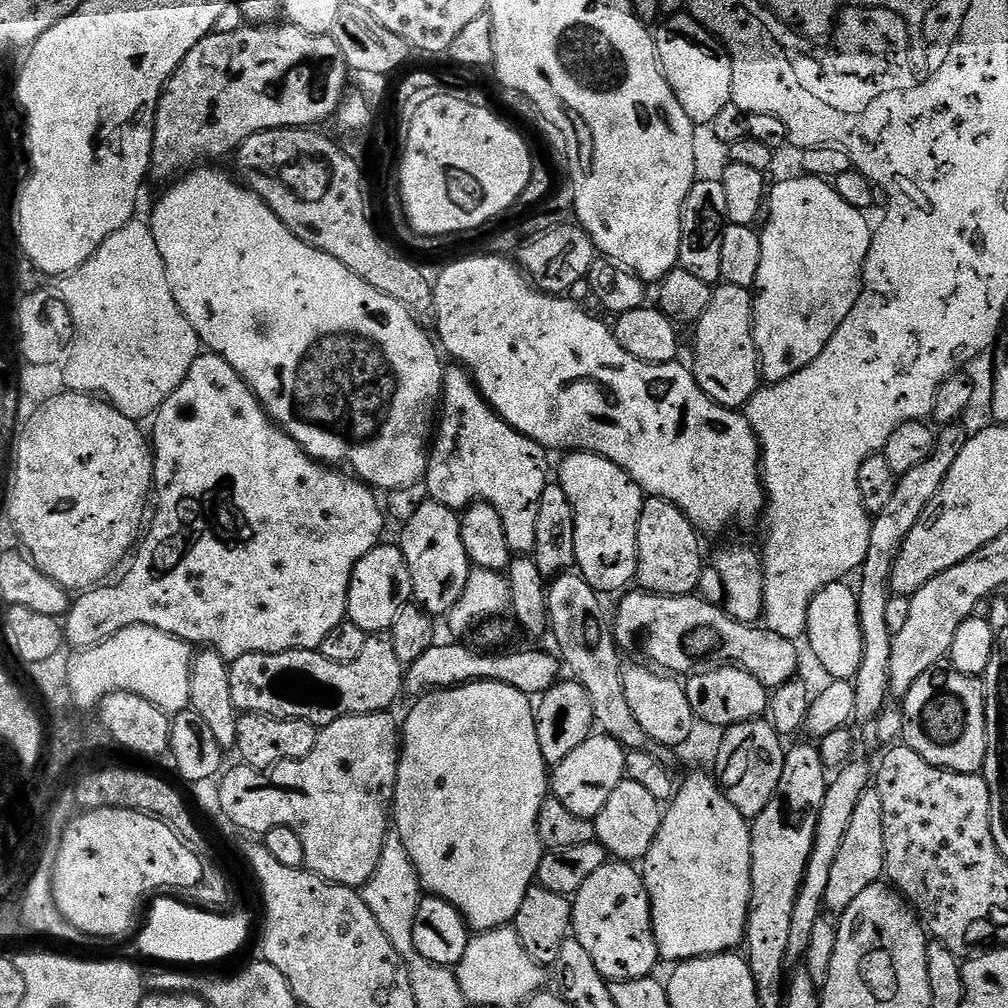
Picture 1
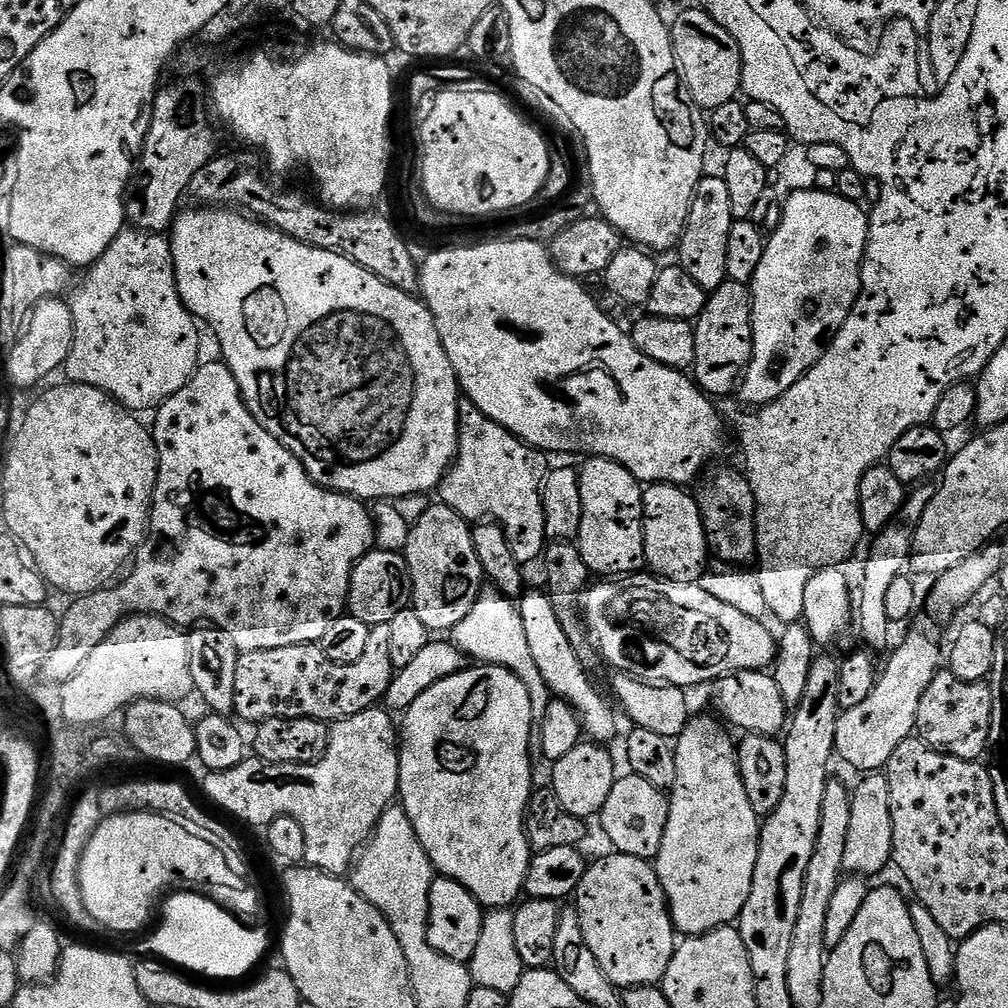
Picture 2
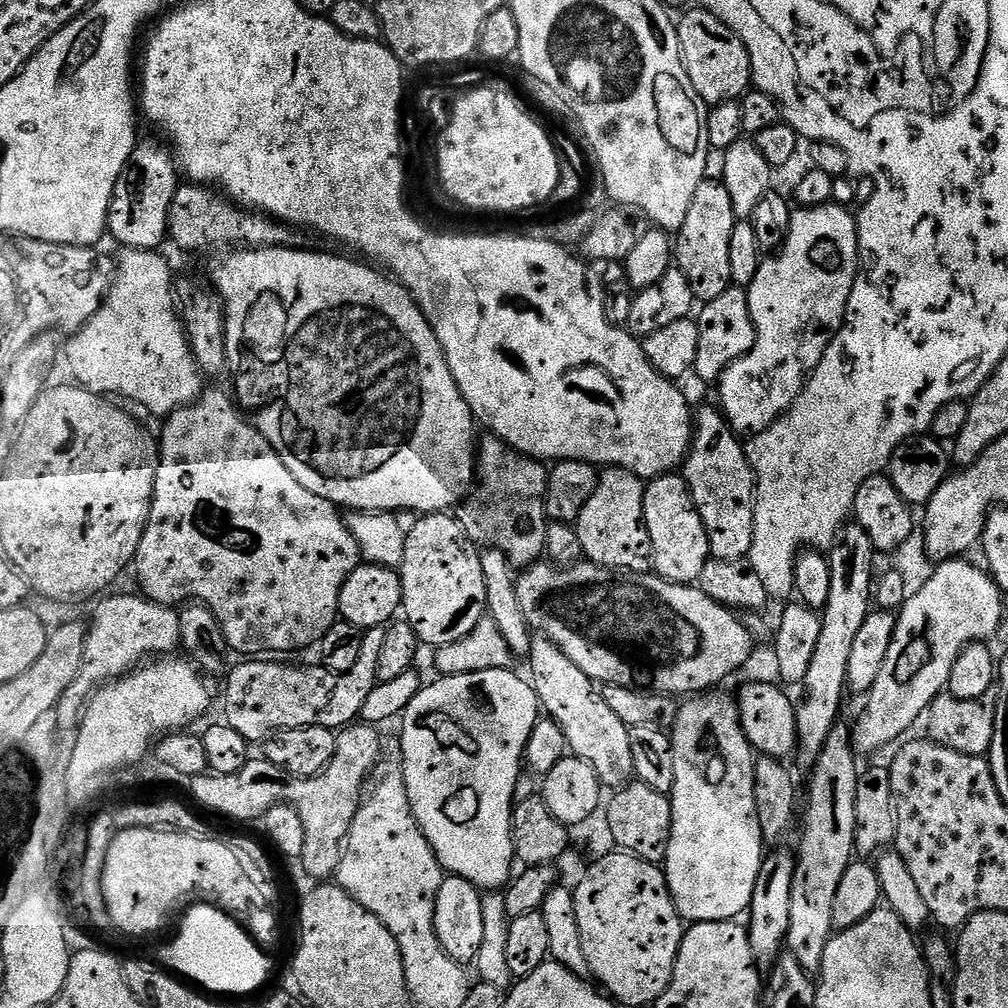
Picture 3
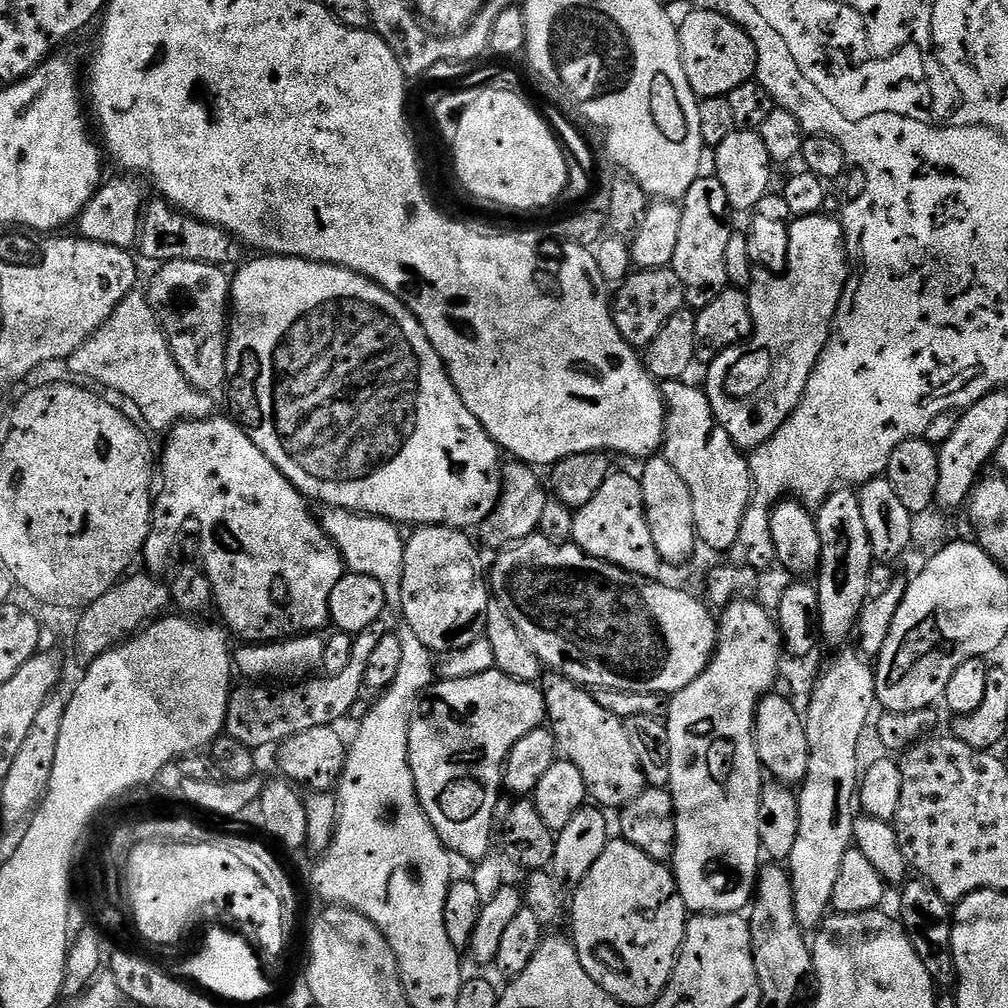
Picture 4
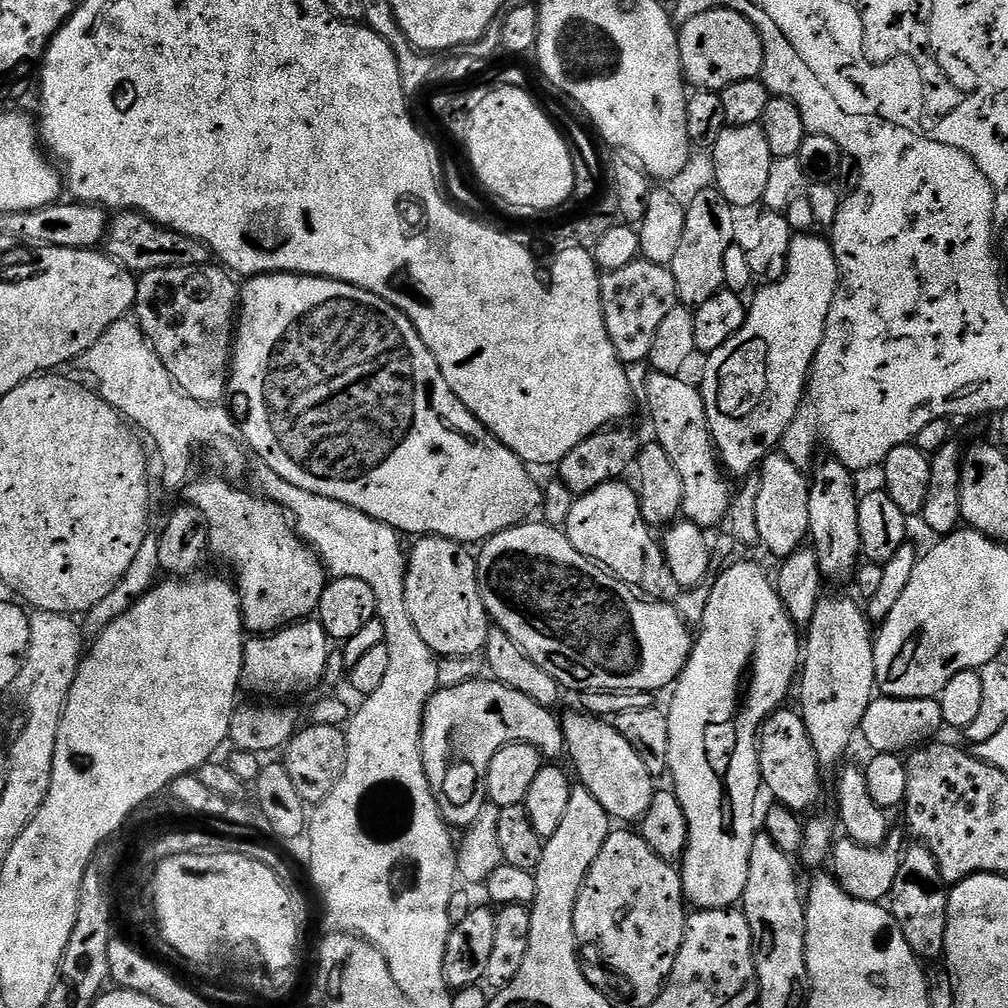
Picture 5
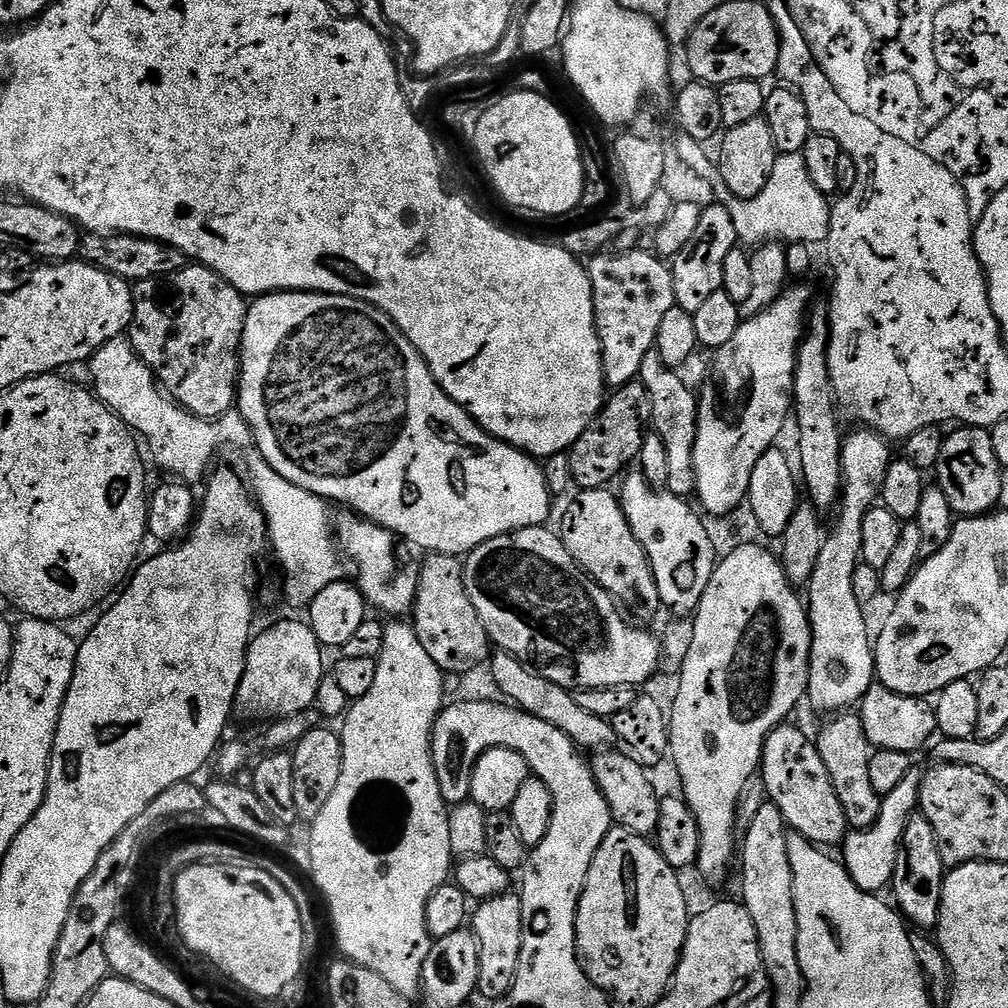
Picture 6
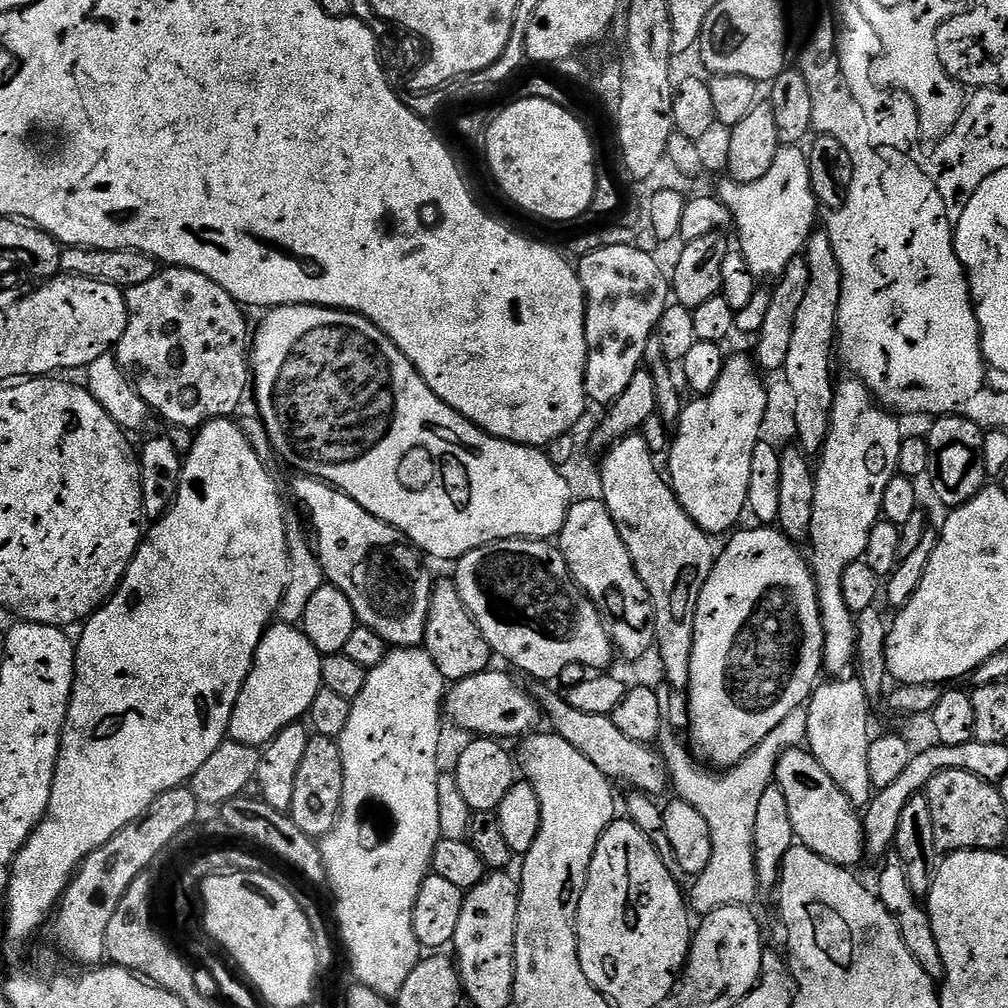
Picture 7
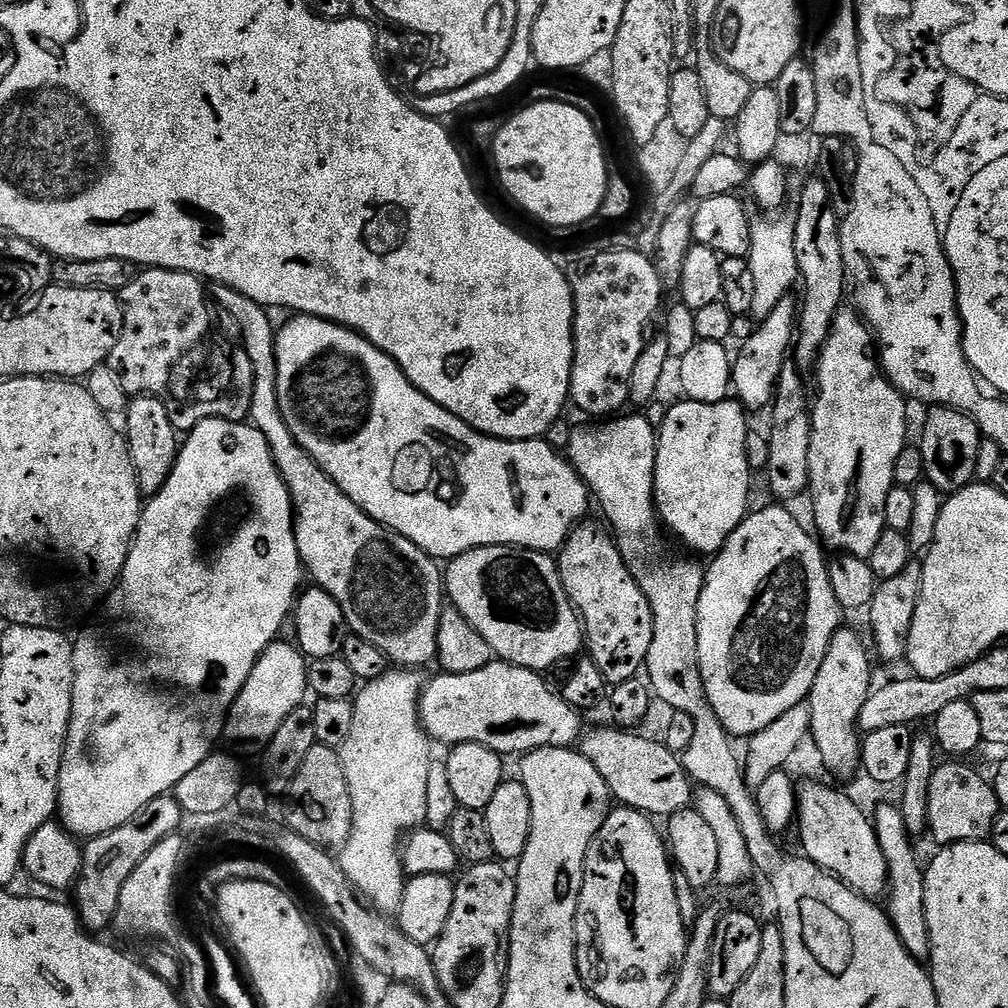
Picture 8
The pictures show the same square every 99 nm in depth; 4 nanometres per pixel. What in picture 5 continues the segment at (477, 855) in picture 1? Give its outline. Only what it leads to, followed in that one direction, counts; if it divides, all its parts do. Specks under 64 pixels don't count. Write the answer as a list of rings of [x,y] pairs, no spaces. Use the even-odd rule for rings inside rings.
[[[477,678],[468,680],[462,686],[442,688],[429,698],[422,726],[422,762],[442,818],[448,825],[464,830],[477,820],[488,800],[486,774],[498,750],[510,744],[533,744],[545,758],[565,755],[564,735],[556,714],[553,709],[538,706],[538,702],[526,698],[526,694],[518,694],[518,690],[510,690],[510,686],[491,678]]]

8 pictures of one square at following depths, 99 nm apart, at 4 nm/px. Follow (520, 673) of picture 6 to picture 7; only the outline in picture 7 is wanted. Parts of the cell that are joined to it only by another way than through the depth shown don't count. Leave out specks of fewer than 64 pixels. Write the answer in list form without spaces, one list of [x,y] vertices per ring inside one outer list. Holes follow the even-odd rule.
[[[544,682],[533,683],[530,691],[541,713],[552,723],[549,724],[551,731],[566,738],[566,742],[570,742],[570,746],[574,746],[574,750],[578,750],[582,758],[590,758],[590,762],[598,766],[603,776],[613,782],[621,780],[622,783],[629,784],[629,789],[645,792],[653,798],[659,797],[659,792],[669,787],[668,770],[659,751],[647,744],[634,742],[634,738],[626,738],[626,734],[622,734],[622,730],[614,726],[611,716],[574,710],[574,706],[570,706],[570,702],[559,691],[555,692],[552,686]]]

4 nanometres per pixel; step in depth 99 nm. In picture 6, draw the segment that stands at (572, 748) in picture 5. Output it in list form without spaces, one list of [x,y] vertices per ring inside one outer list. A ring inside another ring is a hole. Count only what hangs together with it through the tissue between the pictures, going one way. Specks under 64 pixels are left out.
[[[600,750],[591,757],[592,773],[610,806],[610,814],[613,821],[619,827],[635,836],[645,838],[655,837],[658,830],[658,810],[661,797],[656,796],[656,788],[652,785],[649,769],[643,768],[634,758],[623,751]]]

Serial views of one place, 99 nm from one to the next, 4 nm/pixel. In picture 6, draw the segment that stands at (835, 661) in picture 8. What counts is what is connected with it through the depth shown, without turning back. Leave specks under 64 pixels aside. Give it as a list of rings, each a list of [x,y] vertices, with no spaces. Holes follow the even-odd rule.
[[[836,714],[829,720],[832,721],[821,730],[820,736],[815,737],[816,749],[822,754],[822,762],[826,762],[826,774],[830,774],[830,782],[834,782],[834,794],[838,794],[838,802],[842,802],[849,829],[869,828],[878,818],[882,799],[870,783],[870,758],[874,749],[863,733],[859,715]]]

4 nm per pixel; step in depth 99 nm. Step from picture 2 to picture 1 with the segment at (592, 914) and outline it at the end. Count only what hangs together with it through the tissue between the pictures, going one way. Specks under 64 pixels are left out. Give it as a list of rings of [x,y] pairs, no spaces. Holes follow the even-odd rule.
[[[609,862],[603,864],[595,874],[590,874],[586,882],[576,891],[572,900],[572,930],[574,939],[594,958],[594,966],[609,982],[642,980],[653,975],[656,964],[661,963],[659,942],[653,928],[652,899],[648,896],[648,887],[643,875],[636,872],[631,863]]]

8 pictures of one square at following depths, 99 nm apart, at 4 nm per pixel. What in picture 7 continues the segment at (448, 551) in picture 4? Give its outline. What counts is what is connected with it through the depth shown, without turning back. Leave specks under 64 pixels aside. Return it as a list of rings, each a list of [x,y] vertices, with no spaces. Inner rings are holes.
[[[437,579],[432,585],[430,598],[430,614],[426,618],[426,634],[422,645],[442,670],[445,681],[465,680],[479,672],[489,671],[491,660],[494,660],[492,647],[476,625],[475,618],[470,614],[466,602],[462,602],[462,594],[458,594],[455,579]]]

